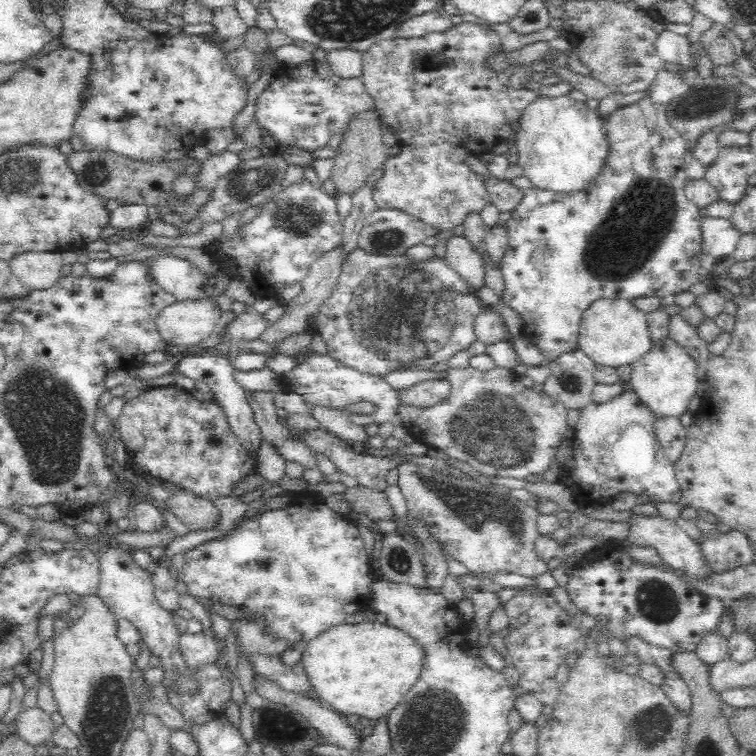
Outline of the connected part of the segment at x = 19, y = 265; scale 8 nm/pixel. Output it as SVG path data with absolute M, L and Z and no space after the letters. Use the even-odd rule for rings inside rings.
M26 252L9 262L17 279L30 290L48 290L62 277L62 257L56 252Z

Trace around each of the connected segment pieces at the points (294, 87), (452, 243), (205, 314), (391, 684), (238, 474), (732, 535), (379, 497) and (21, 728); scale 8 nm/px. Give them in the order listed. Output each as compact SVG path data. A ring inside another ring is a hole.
M314 60L308 66L286 67L283 66L280 75L275 75L270 84L258 96L255 117L260 124L268 129L276 141L284 146L297 146L310 151L327 146L334 134L342 134L352 122L356 114L375 110L374 97L368 93L362 79L342 78L334 74L332 67L327 62Z
M452 236L447 239L446 256L447 265L459 274L459 277L468 283L476 293L486 284L486 268L480 248L474 247L466 236Z
M208 298L189 301L177 300L158 314L156 324L162 339L169 344L169 348L180 351L204 342L214 330L219 329L221 314L220 306Z
M367 619L358 624L342 622L327 628L306 643L306 650L302 652L301 660L310 677L310 683L316 689L317 699L325 700L334 711L344 716L356 714L367 721L388 716L398 706L404 694L418 682L426 659L427 649L424 645L420 645L410 633L390 626L388 623Z
M174 384L170 387L148 388L134 400L128 400L120 416L119 426L130 470L163 480L164 484L174 484L206 500L213 501L230 495L236 483L254 471L256 460L246 453L244 446L234 437L224 410L214 400L198 401L190 392Z
M737 529L730 532L702 533L697 541L704 551L708 565L716 572L754 562L755 552L746 534Z
M358 485L347 488L343 498L350 503L352 511L364 514L374 523L382 522L382 520L397 521L396 512L390 506L390 502L388 502L388 498L383 491Z
M38 707L24 708L16 716L16 734L28 744L40 746L52 739L57 725L49 714Z

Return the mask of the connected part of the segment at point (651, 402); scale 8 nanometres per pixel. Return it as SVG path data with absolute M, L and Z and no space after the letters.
M664 338L660 342L651 342L648 354L635 360L627 389L636 394L640 403L644 405L656 419L678 418L688 412L690 401L696 395L698 386L697 362L685 354L675 342Z

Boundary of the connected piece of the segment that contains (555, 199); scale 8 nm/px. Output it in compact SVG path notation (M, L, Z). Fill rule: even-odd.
M663 68L654 78L648 89L652 89L652 96L642 98L640 102L634 102L628 106L620 107L609 112L601 118L601 127L604 131L605 142L607 142L607 153L602 163L600 174L591 180L591 183L583 189L566 193L544 190L532 187L523 191L520 202L511 210L511 218L504 224L508 237L508 246L500 262L500 270L504 280L504 290L500 298L510 308L522 316L523 326L521 334L526 337L536 348L540 349L542 356L547 360L554 360L561 352L569 351L577 347L579 338L579 324L583 318L584 311L589 308L592 302L600 297L623 298L634 300L636 298L656 296L659 299L668 294L678 295L680 292L690 290L699 280L701 269L700 256L702 254L702 229L699 208L686 196L685 184L688 176L684 170L685 157L690 154L690 148L685 138L676 130L674 125L668 122L666 108L670 106L670 100L675 95L681 95L688 90L690 84L672 74L669 68Z

